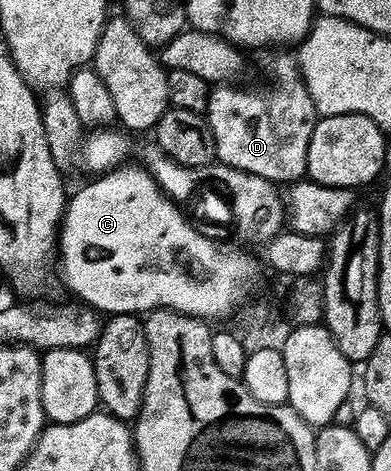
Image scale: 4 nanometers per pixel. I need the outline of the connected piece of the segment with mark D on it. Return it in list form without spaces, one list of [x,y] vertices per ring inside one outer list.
[[[288,51],[273,53],[276,54],[264,61],[264,73],[272,80],[269,89],[239,89],[236,83],[217,84],[210,95],[206,116],[214,135],[216,161],[219,164],[241,169],[250,175],[262,175],[275,183],[295,183],[308,172],[310,135],[314,135],[318,114],[314,99],[310,99],[310,91],[305,87],[304,77],[300,74],[299,60],[293,54],[291,57]]]

